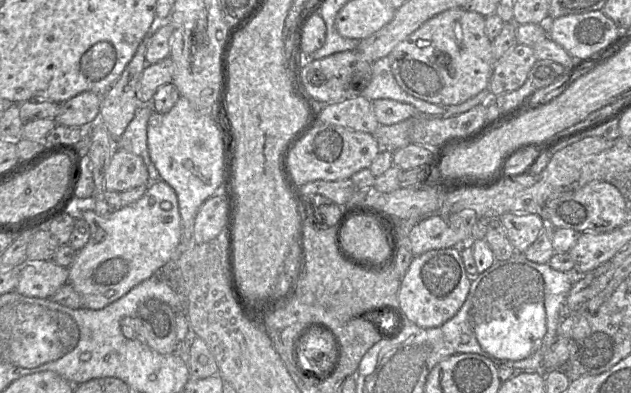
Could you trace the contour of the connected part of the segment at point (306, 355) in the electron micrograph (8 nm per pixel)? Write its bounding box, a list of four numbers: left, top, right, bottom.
[297,327,337,377]

